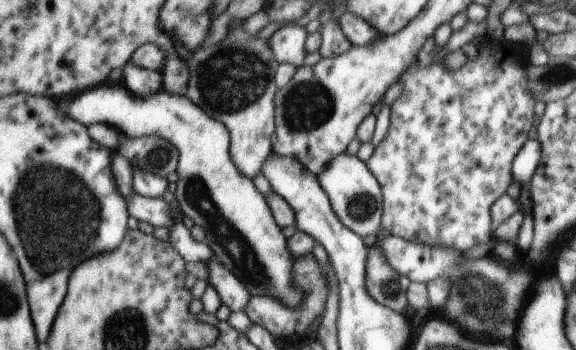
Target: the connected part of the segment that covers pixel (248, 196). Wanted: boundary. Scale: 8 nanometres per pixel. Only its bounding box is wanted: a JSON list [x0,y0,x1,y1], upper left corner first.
[69,84,305,308]

